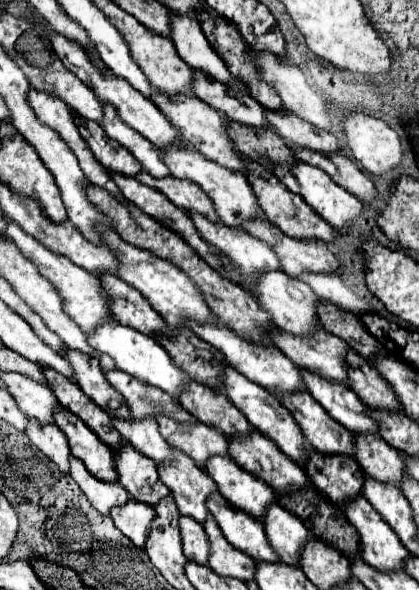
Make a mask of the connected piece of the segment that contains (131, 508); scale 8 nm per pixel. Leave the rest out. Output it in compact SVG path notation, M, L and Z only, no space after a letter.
M130 499L122 507L112 507L110 517L114 519L114 525L128 537L132 543L144 549L146 543L146 531L152 523L152 517L156 515L154 507L148 503L140 503Z

